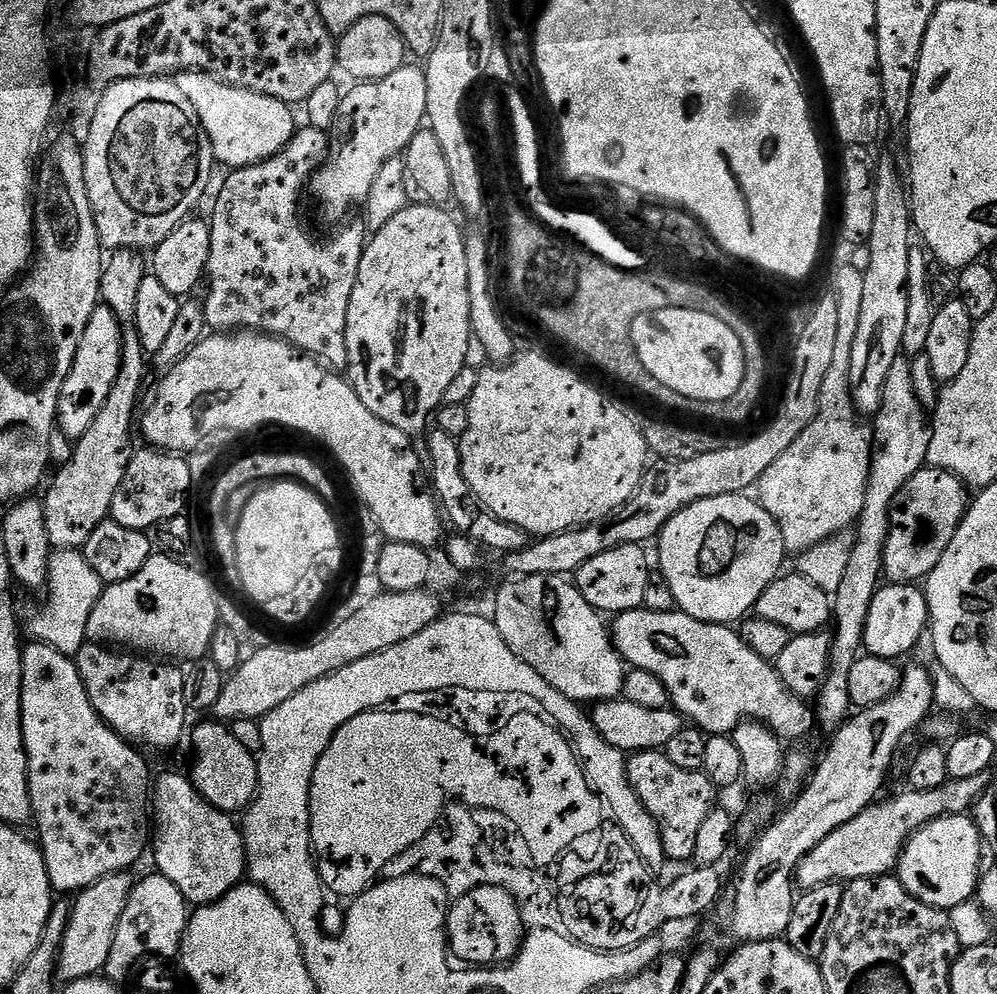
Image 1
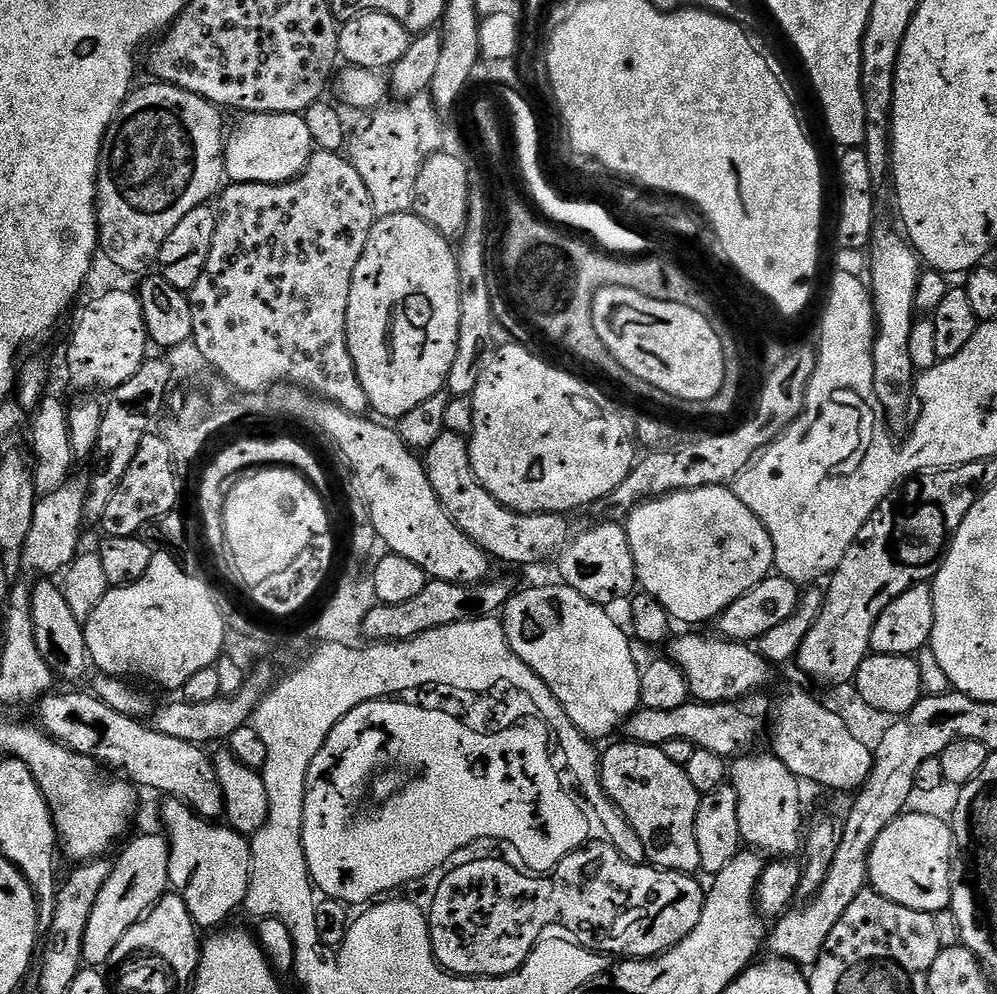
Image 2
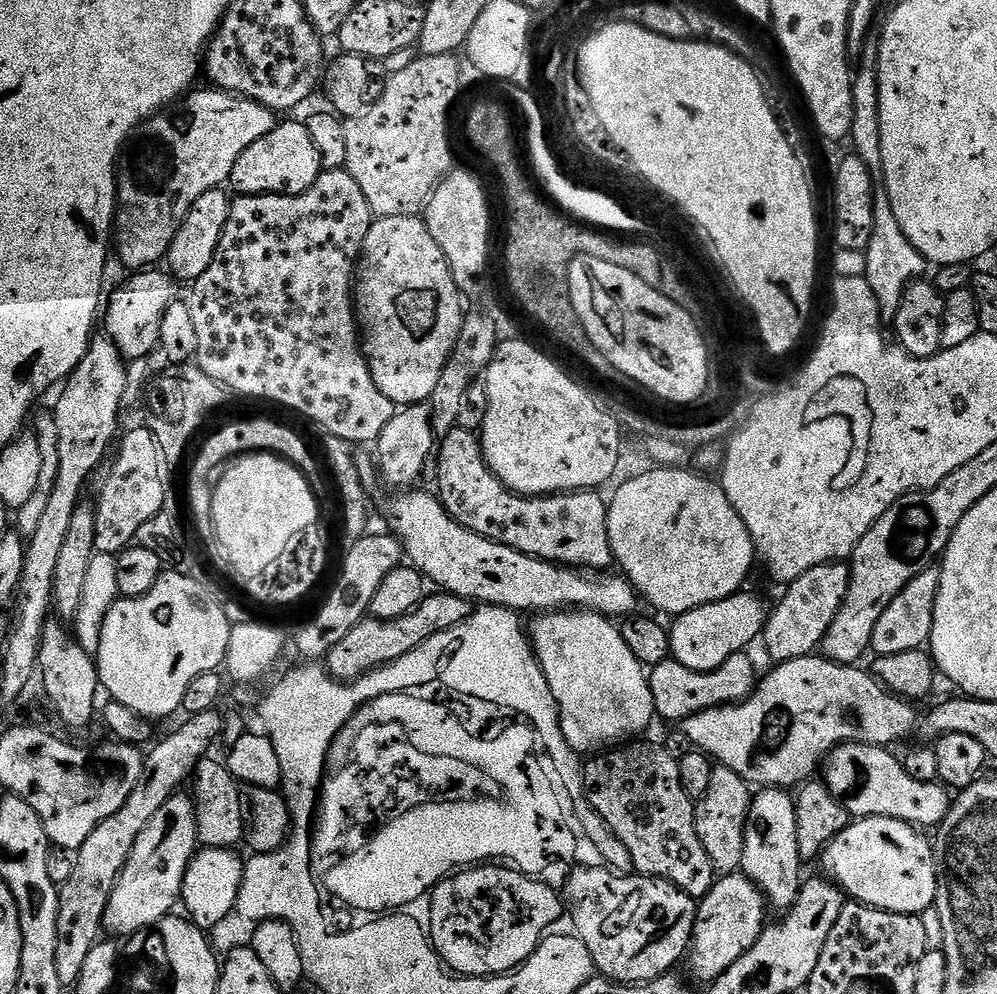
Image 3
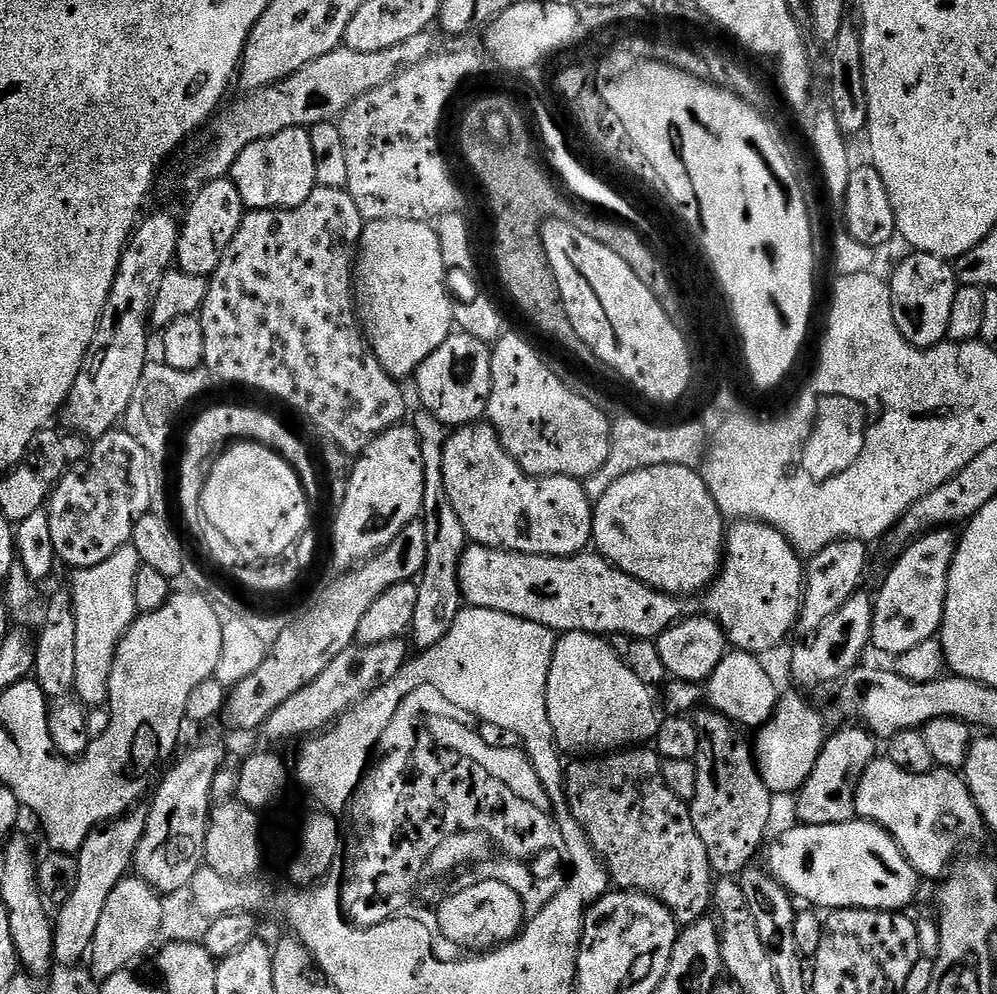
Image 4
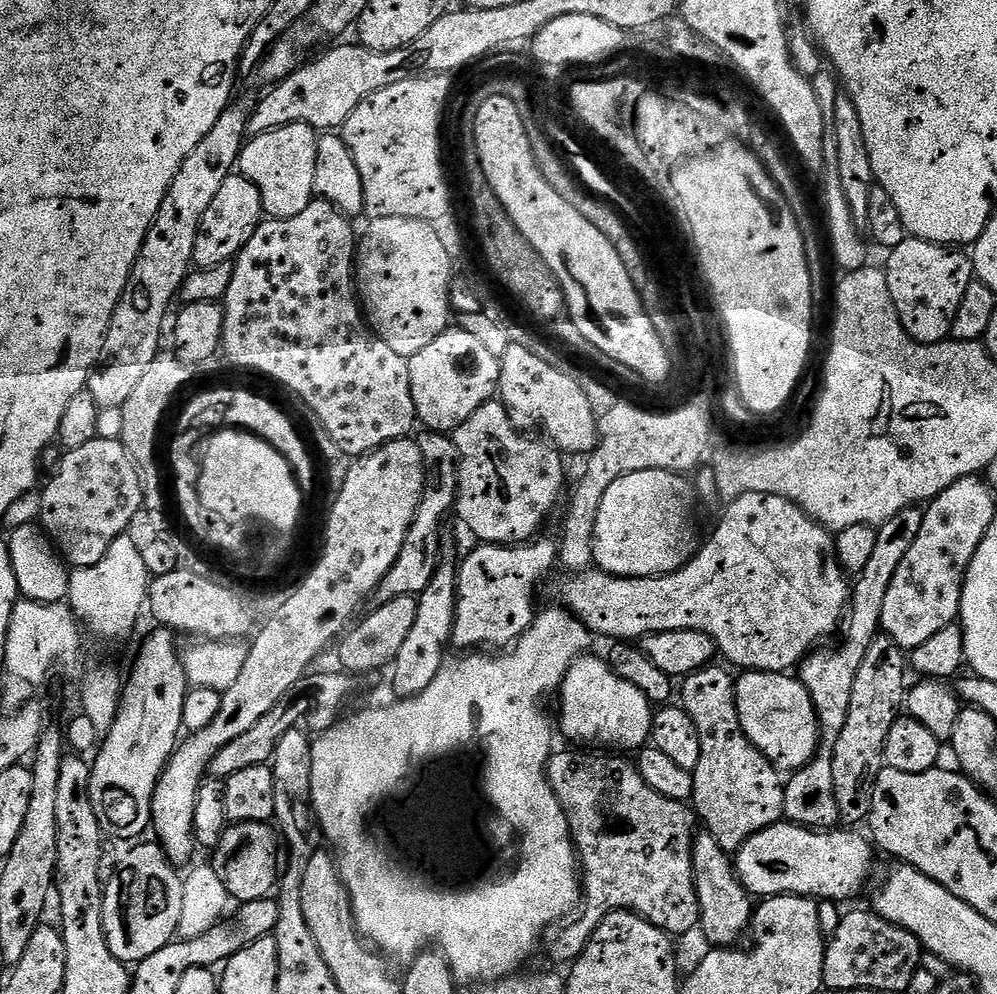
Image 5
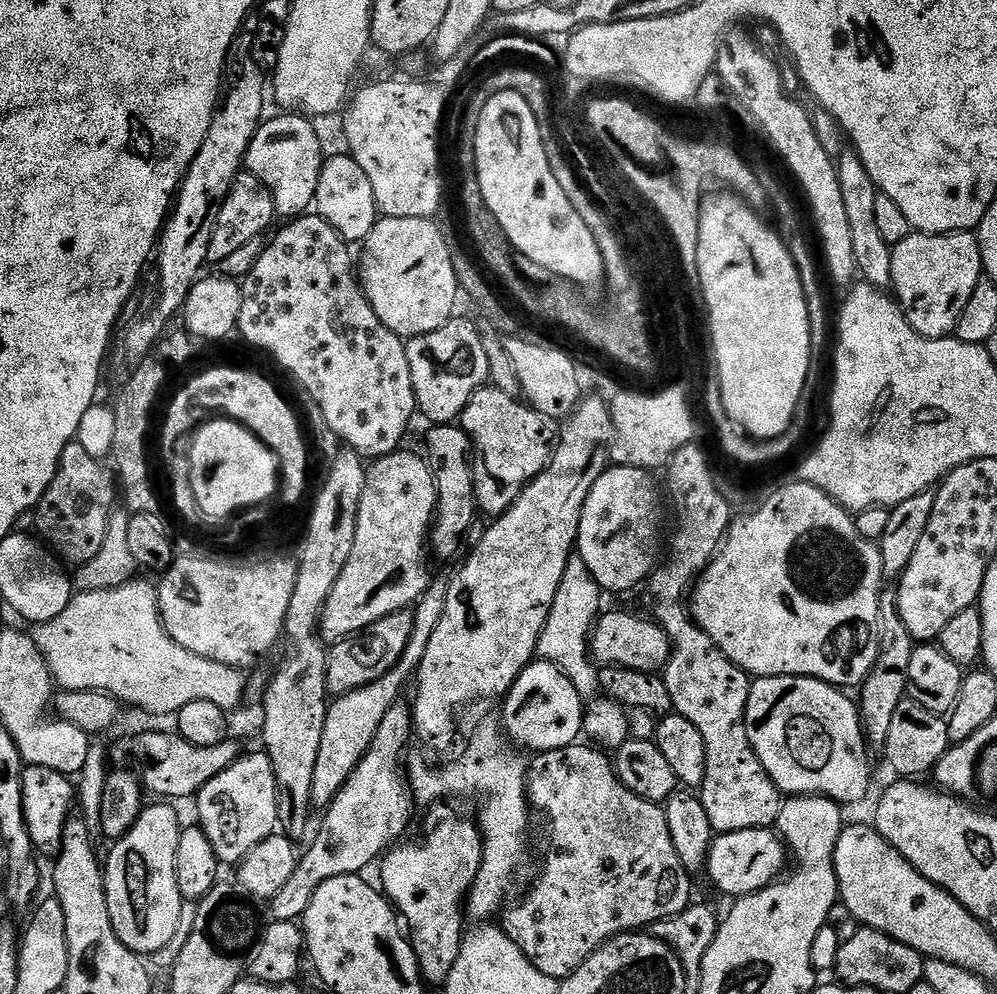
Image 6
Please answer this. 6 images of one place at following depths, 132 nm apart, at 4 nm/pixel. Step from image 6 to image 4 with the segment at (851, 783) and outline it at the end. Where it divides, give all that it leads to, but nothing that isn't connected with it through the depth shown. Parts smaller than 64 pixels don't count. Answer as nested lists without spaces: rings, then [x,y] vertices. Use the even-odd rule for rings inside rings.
[[[725,652],[722,662],[718,662],[714,674],[708,677],[703,685],[704,696],[708,699],[707,707],[711,711],[720,712],[745,729],[756,730],[766,723],[776,712],[778,691],[776,692],[776,684],[772,681],[771,674],[764,669],[764,664],[760,660],[763,659],[759,655],[750,652]]]

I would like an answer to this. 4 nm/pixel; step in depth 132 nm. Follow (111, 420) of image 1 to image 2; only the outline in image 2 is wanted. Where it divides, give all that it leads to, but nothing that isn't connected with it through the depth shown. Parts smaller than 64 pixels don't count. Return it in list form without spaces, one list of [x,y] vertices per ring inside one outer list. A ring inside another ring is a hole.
[[[69,478],[64,485],[53,493],[41,495],[34,510],[34,523],[24,543],[24,549],[18,553],[20,564],[28,572],[36,574],[63,573],[76,559],[80,548],[80,531],[86,527],[84,507],[88,497],[88,486],[83,479]]]

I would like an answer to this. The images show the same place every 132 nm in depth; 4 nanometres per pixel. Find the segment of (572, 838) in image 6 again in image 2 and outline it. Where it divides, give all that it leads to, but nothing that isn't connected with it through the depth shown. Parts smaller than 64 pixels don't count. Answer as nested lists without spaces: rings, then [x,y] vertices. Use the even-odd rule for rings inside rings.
[[[609,743],[609,748],[605,752],[603,749],[600,756],[600,781],[604,793],[624,815],[634,834],[642,838],[646,861],[651,867],[699,873],[698,838],[694,838],[694,822],[702,793],[694,790],[690,778],[686,778],[684,765],[666,758],[663,747],[623,743]]]

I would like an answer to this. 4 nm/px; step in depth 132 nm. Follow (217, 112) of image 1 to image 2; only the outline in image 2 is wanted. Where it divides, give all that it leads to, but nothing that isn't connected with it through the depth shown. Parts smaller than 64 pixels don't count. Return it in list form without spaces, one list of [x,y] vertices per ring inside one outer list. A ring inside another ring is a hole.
[[[299,112],[241,115],[224,146],[224,175],[234,184],[284,184],[303,172],[314,145],[310,130]]]

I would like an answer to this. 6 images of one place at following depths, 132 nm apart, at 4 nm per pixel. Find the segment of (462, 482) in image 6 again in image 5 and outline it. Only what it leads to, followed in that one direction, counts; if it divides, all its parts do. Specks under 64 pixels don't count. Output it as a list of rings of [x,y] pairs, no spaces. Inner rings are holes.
[[[431,430],[423,433],[424,437],[419,437],[418,443],[422,450],[422,466],[424,467],[424,496],[420,499],[418,510],[412,519],[410,530],[406,534],[406,542],[402,542],[402,550],[398,554],[398,558],[394,562],[394,566],[390,566],[390,570],[386,570],[386,578],[382,578],[382,582],[377,586],[374,593],[376,604],[385,604],[391,602],[394,598],[402,598],[403,596],[419,597],[422,590],[426,590],[426,586],[430,586],[430,578],[434,578],[436,566],[442,559],[442,547],[440,548],[440,535],[444,532],[444,519],[447,518],[456,506],[456,487],[458,486],[458,466],[456,465],[456,442],[449,433],[433,432]]]

